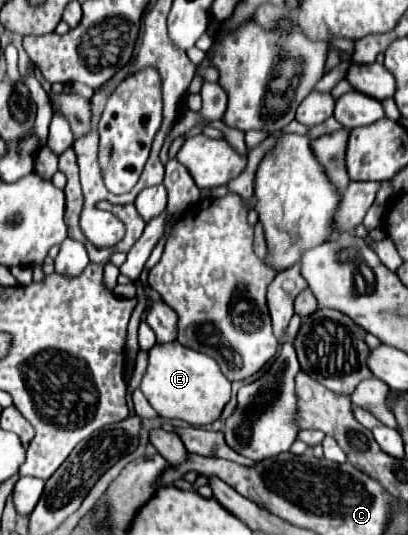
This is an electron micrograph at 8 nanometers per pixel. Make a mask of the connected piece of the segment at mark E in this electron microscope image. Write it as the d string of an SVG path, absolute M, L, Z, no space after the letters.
M180 342L152 346L148 370L142 378L140 390L162 418L178 418L192 426L204 426L218 420L222 408L230 400L230 380L220 372L216 360L204 356L202 352L186 348Z

